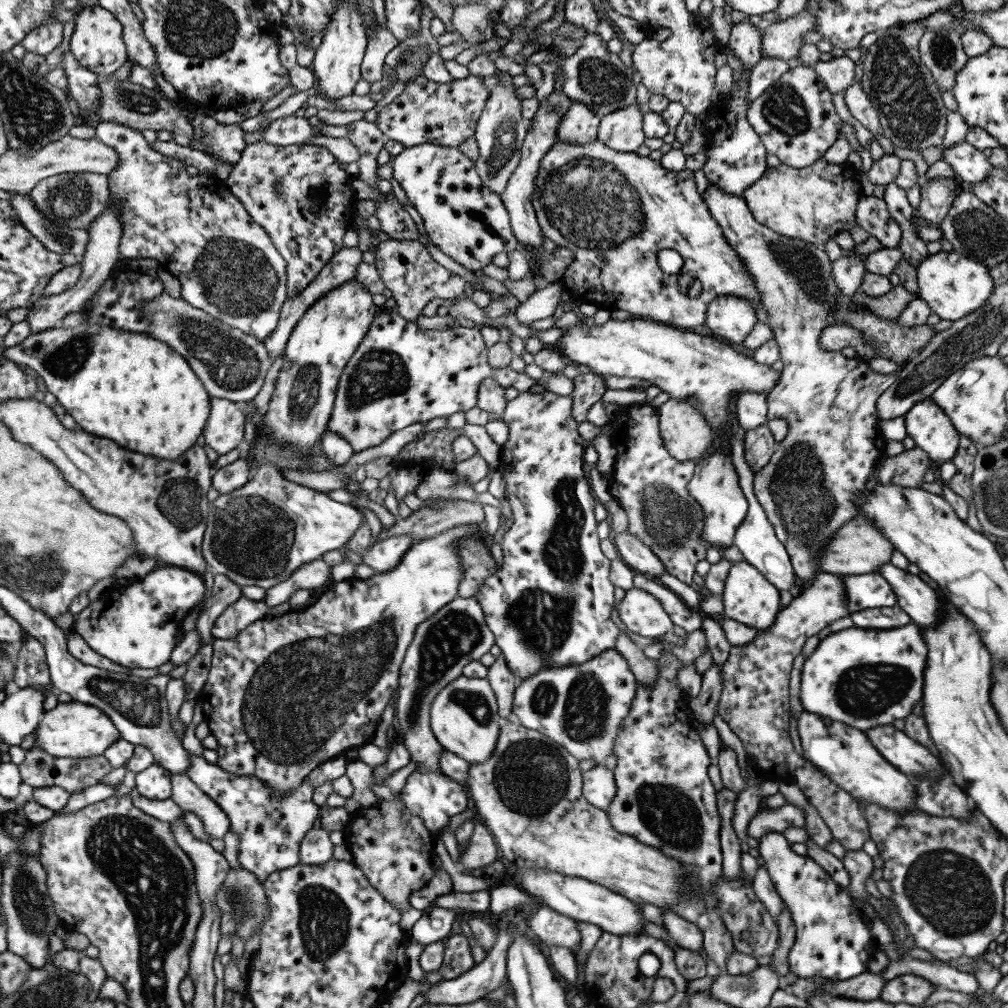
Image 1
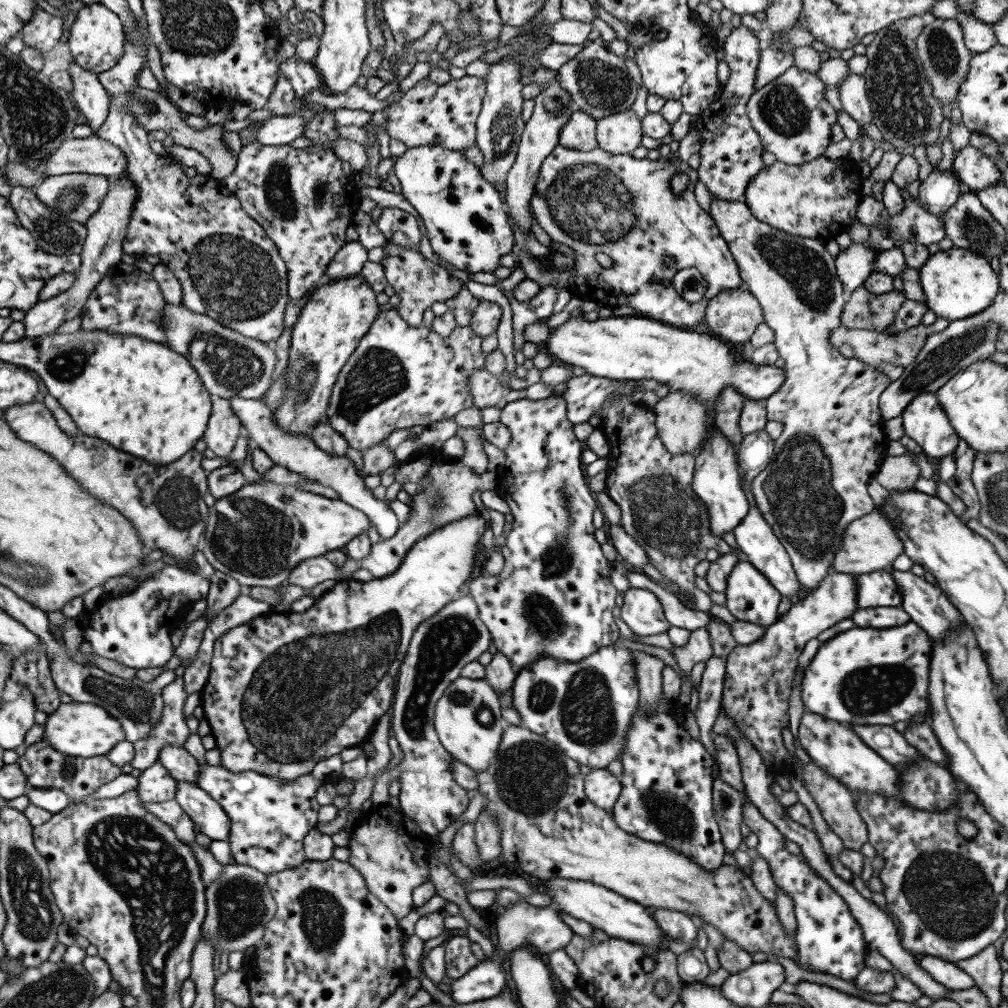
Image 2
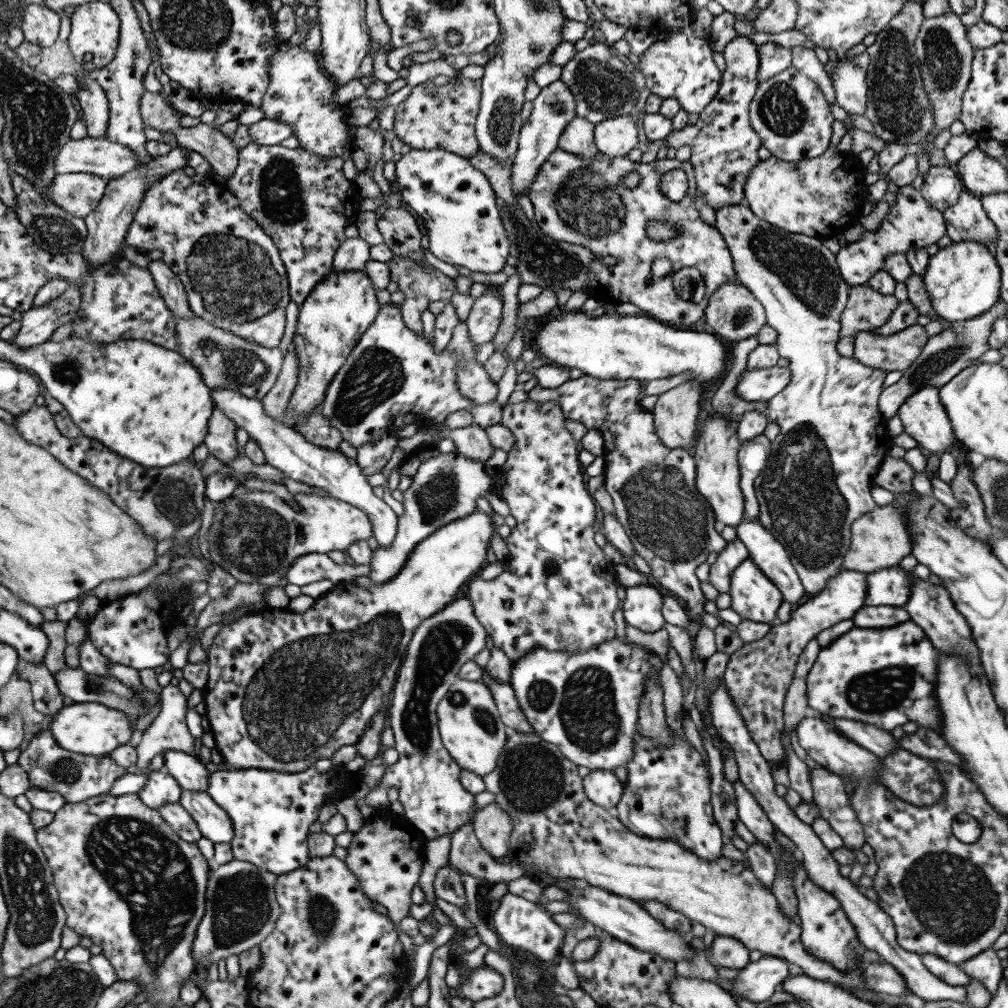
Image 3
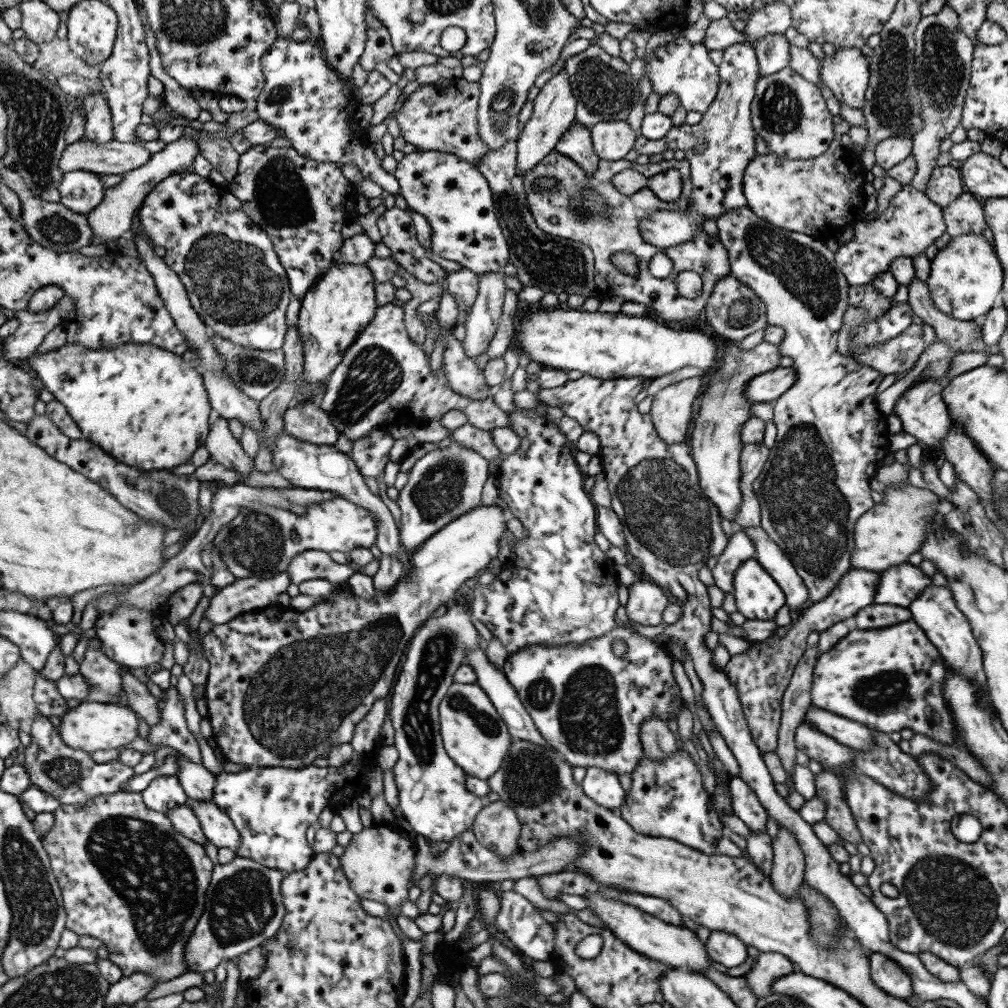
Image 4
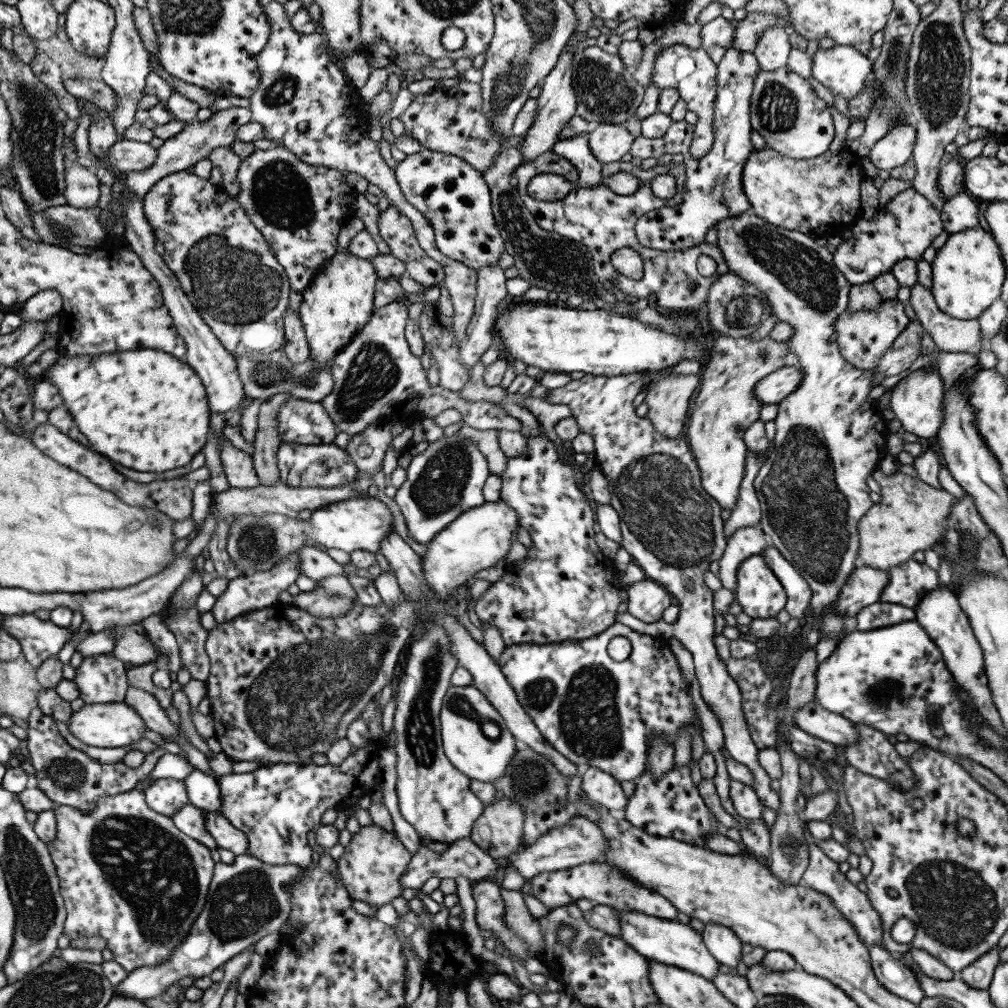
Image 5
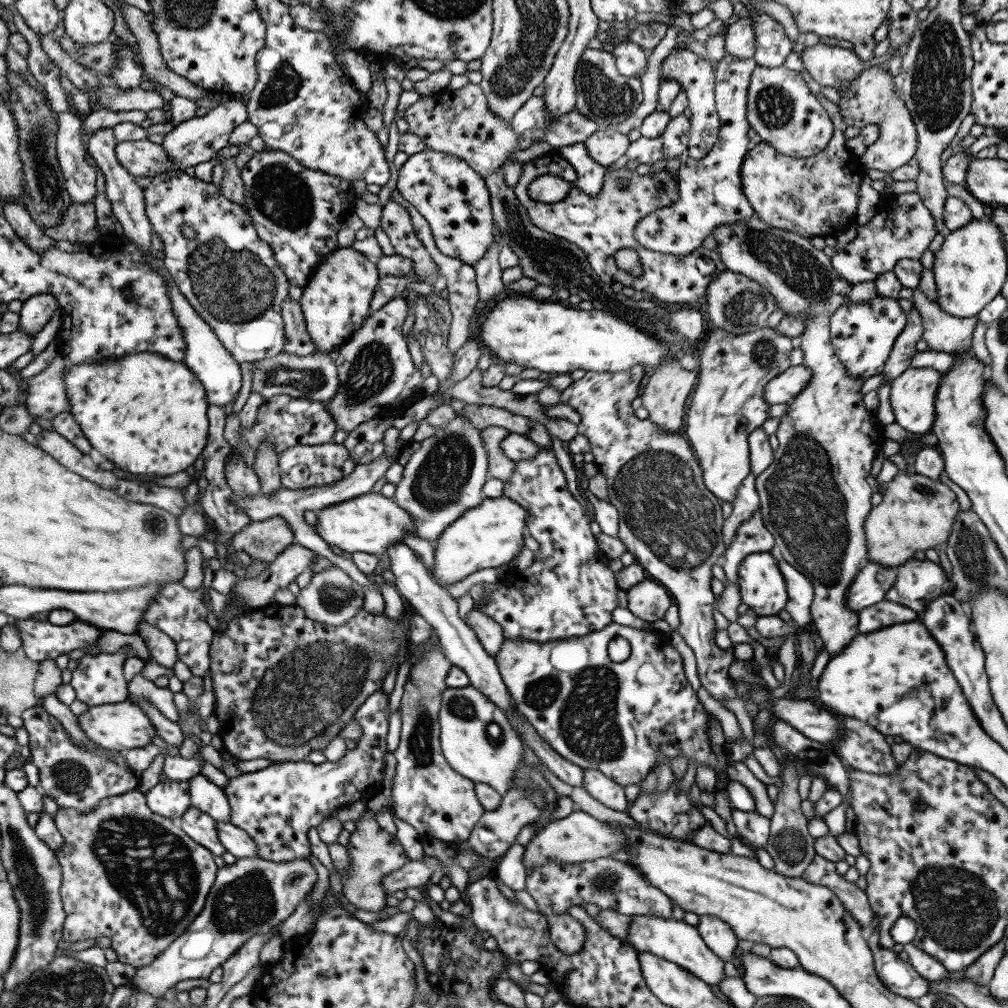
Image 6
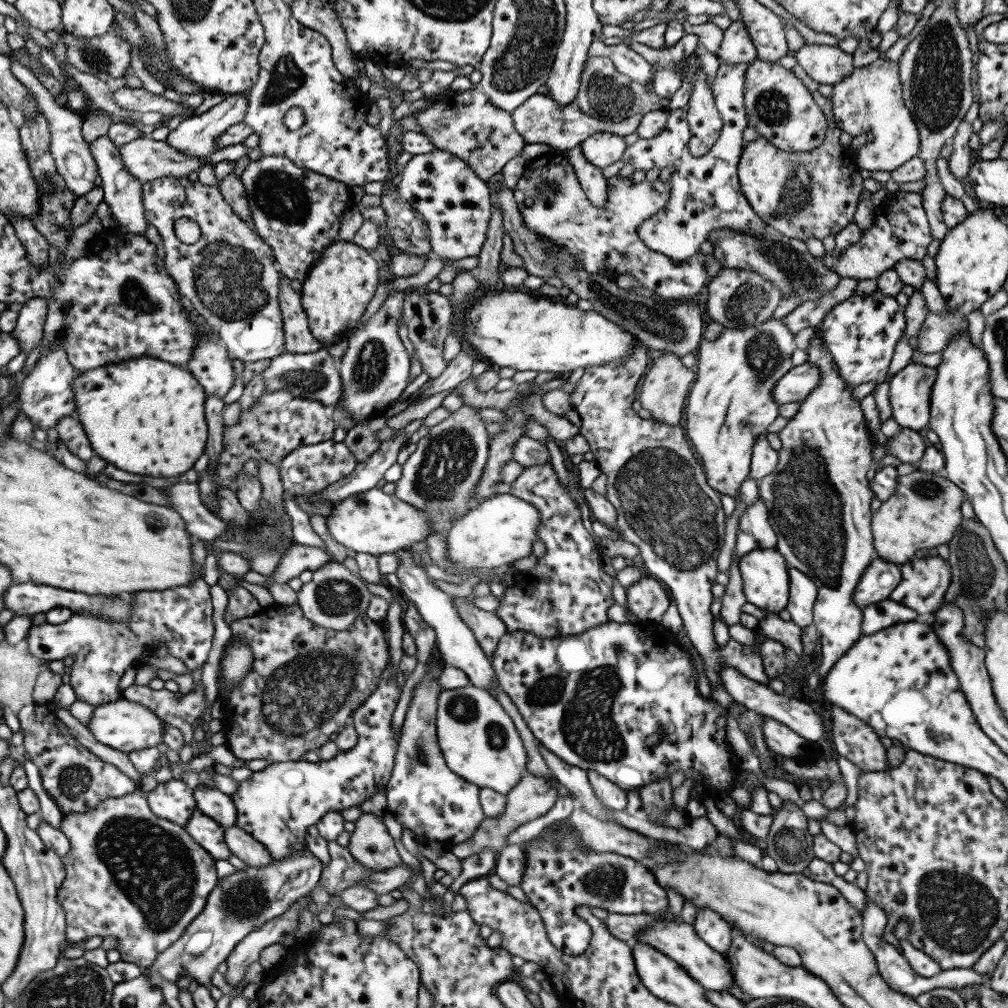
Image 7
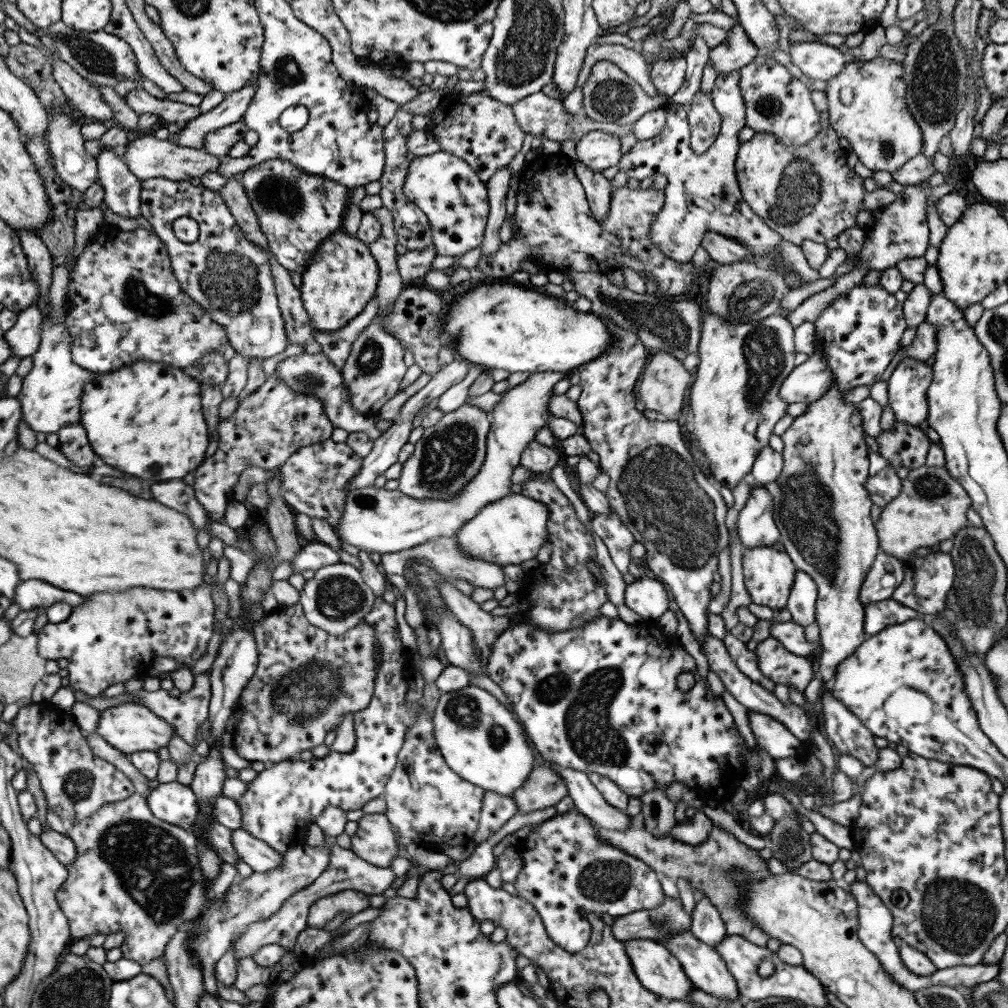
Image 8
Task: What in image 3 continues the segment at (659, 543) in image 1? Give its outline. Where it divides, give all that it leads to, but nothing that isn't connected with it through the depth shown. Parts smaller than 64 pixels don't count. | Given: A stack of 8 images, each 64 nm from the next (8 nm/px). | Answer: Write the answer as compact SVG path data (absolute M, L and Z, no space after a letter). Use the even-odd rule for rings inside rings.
M582 375L569 379L557 388L543 388L535 385L527 391L526 400L532 402L551 402L557 404L563 417L577 421L587 430L595 429L603 439L604 481L603 488L610 494L613 512L623 530L627 533L634 553L641 556L651 570L651 581L667 590L672 596L685 601L685 609L689 615L689 626L682 628L693 639L699 631L699 619L703 610L705 596L695 576L695 567L705 562L710 552L719 553L726 548L726 542L719 535L715 516L707 500L695 488L695 465L690 450L685 448L667 448L661 444L655 434L651 413L646 413L639 406L637 394L643 390L643 383L635 379L601 380L592 376Z

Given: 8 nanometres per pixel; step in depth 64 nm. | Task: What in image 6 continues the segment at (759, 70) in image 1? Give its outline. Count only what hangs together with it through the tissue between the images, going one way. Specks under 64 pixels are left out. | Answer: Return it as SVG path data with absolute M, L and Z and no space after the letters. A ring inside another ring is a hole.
M749 10L748 16L753 19L754 53L753 60L762 68L776 68L784 64L786 56L792 51L792 43L783 32L781 24L764 12Z

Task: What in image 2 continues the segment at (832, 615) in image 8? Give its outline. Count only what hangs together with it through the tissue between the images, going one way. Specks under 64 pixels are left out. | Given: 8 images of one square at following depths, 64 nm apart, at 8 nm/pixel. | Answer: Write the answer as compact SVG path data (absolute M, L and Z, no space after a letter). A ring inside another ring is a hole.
M711 197L709 214L715 225L717 225L718 231L726 242L729 251L731 251L733 259L735 259L737 269L739 269L739 277L744 283L744 287L759 304L764 323L773 332L774 340L772 344L775 346L778 357L784 360L782 368L785 370L785 379L783 379L783 383L779 385L779 388L775 389L772 395L763 400L767 420L779 421L779 423L783 424L783 430L781 430L781 434L779 434L777 440L773 442L773 454L771 454L769 462L767 462L767 466L751 479L750 488L757 509L761 511L763 519L771 527L771 531L779 539L779 543L783 546L785 553L787 553L798 584L803 591L808 591L817 587L822 582L823 576L830 572L829 567L831 567L833 555L835 555L835 552L838 552L841 538L843 538L843 529L847 527L847 524L875 509L875 505L867 494L866 488L869 480L877 472L880 461L886 456L885 450L889 440L882 431L881 425L883 419L878 410L878 397L890 381L886 375L875 369L874 366L857 361L851 356L844 357L837 349L828 346L827 336L830 335L830 331L833 328L839 326L841 310L847 297L843 293L843 287L841 287L837 279L834 258L825 250L823 243L813 238L802 237L801 235L791 236L787 232L771 228L769 224L759 222L742 200L723 200Z

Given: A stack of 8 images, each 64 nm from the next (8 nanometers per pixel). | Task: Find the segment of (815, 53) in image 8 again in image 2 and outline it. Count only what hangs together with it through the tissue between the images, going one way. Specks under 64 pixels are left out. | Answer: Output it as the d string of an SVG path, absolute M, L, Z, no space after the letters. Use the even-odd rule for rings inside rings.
M849 72L847 78L837 86L837 90L841 108L859 126L873 122L862 76Z

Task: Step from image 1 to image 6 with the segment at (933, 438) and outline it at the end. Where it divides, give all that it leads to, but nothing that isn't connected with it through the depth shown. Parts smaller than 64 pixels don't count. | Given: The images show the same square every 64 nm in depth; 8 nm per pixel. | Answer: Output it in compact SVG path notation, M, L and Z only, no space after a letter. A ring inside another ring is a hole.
M908 367L899 376L889 380L888 400L892 409L895 423L899 424L907 433L925 435L931 433L931 426L935 422L935 394L940 385L940 374L932 368Z

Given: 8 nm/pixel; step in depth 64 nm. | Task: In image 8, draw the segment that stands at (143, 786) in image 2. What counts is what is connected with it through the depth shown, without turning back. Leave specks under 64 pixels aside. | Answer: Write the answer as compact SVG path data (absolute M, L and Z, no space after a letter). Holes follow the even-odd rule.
M176 781L159 784L150 790L146 803L154 818L177 826L187 833L191 832L190 827L199 814L196 797L190 786L183 786Z

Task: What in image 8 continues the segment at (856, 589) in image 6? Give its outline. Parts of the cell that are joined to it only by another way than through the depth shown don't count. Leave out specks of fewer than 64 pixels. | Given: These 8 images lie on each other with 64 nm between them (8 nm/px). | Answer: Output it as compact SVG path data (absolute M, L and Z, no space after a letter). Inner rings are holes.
M881 552L873 559L859 587L859 602L866 605L889 599L903 580L903 562Z

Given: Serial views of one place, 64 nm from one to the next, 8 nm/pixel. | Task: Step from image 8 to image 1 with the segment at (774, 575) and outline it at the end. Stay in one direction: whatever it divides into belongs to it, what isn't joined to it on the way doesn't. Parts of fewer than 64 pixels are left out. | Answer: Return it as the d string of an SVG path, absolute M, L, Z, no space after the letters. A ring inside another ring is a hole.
M743 560L729 567L721 598L725 617L757 630L770 627L780 609L779 591L757 569Z

